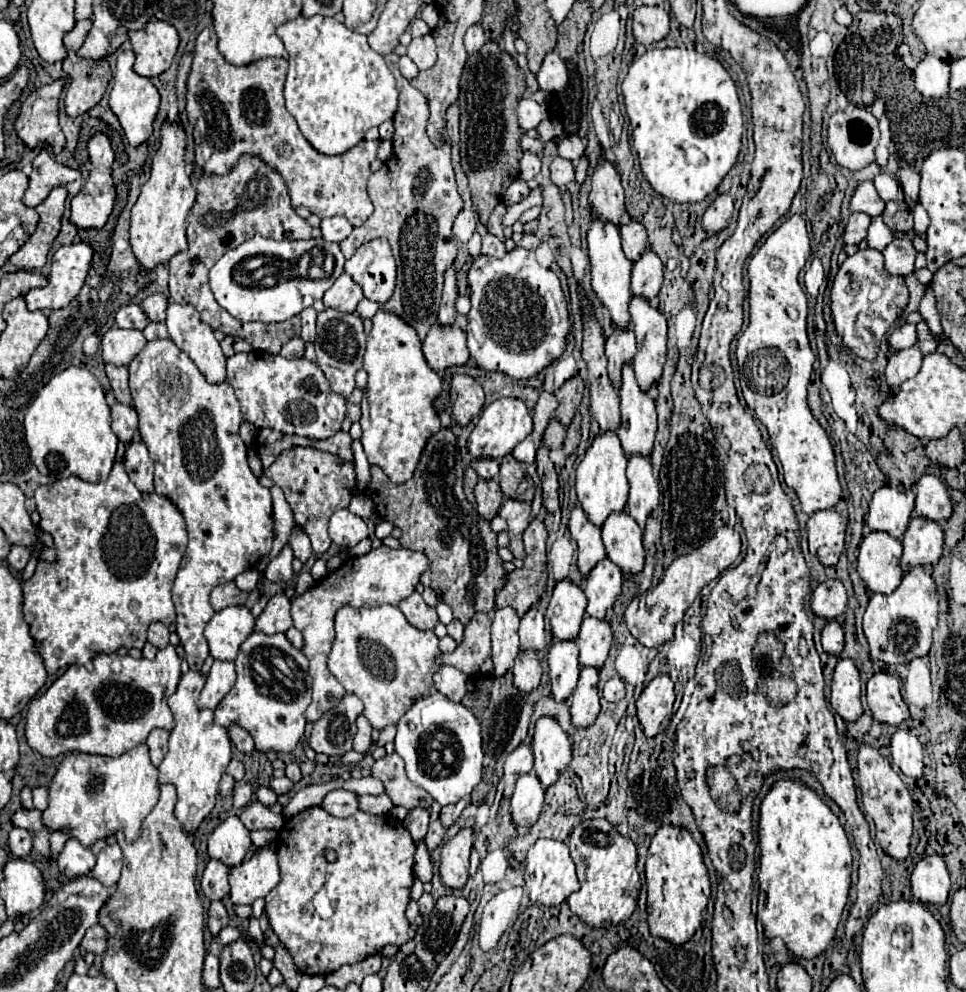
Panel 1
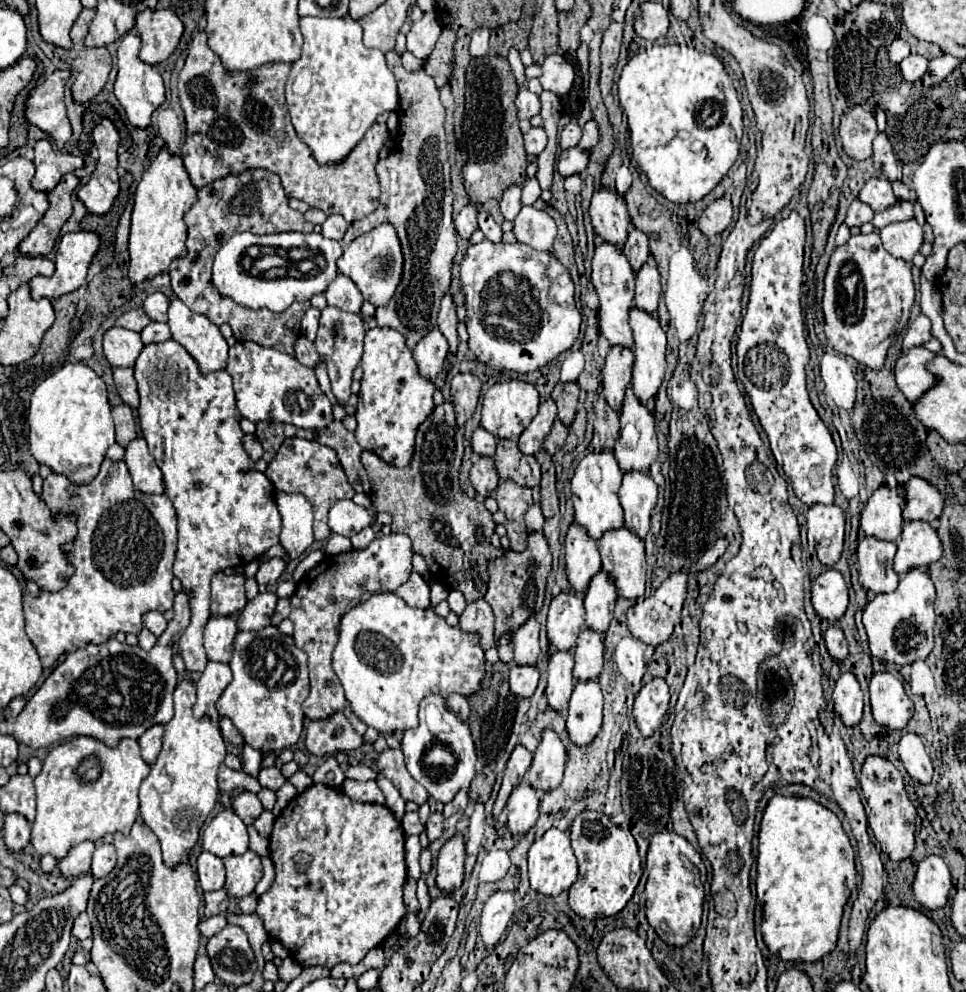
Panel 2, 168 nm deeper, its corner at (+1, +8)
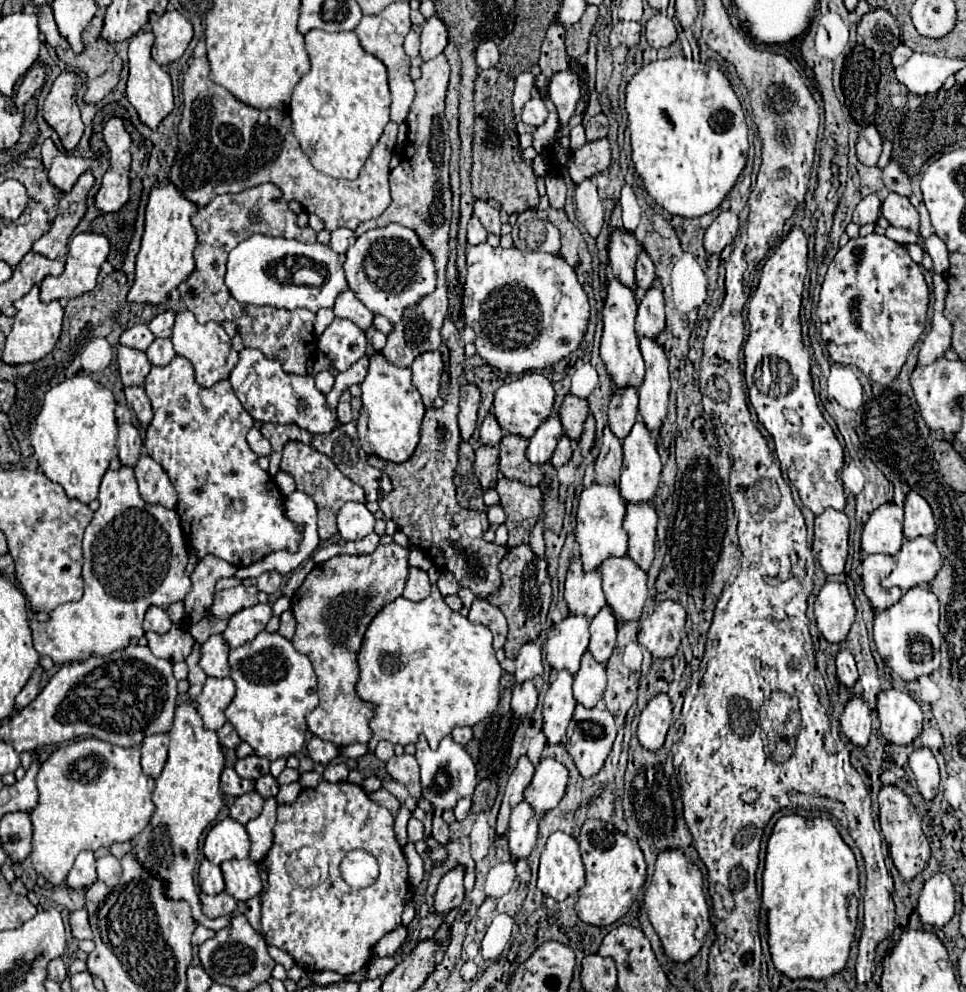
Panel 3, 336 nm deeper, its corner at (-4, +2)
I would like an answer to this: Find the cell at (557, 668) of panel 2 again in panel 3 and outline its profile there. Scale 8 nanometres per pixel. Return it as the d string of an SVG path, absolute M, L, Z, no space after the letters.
M567 670L557 672L555 682L549 686L547 694L545 694L545 702L543 702L543 734L547 736L547 744L559 744L565 738L569 720L573 716L575 710L575 698L571 692L571 684L573 684L573 676Z

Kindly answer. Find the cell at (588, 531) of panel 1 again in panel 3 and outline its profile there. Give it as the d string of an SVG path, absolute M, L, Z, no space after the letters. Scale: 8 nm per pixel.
M573 560L565 580L565 602L571 614L595 618L595 614L607 604L601 590L599 570L583 572L581 560Z

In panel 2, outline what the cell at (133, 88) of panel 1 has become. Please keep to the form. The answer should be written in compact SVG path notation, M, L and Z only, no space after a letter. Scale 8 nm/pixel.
M126 34L120 40L120 46L118 46L118 76L116 76L116 82L114 82L114 94L116 94L118 102L122 104L122 108L126 110L126 116L128 116L130 124L136 126L136 128L148 128L152 112L166 100L166 96L164 96L162 76L158 74L158 70L154 66L144 64L138 58L138 50L140 50L140 38L136 34Z

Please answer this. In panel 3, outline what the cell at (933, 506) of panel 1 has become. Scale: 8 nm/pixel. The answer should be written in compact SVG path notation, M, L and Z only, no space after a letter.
M909 492L905 498L905 520L903 520L903 534L907 540L917 536L933 536L937 530L933 514L925 498L917 492Z

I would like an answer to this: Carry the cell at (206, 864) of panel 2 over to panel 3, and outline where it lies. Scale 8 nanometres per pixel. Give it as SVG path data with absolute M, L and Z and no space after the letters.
M203 860L199 866L199 886L203 894L219 894L225 890L225 880L221 868L209 860Z

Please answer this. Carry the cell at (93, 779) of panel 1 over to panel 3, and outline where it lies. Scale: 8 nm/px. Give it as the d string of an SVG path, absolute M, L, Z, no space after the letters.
M83 738L83 740L75 740L67 746L57 748L41 764L37 774L39 802L37 802L37 808L33 808L31 812L31 824L33 824L31 862L35 872L43 876L49 884L59 886L67 878L79 852L83 850L95 852L101 846L133 840L149 824L149 818L155 812L155 804L151 800L155 782L153 778L141 772L139 758L141 758L141 752L137 746L121 748L97 738Z

